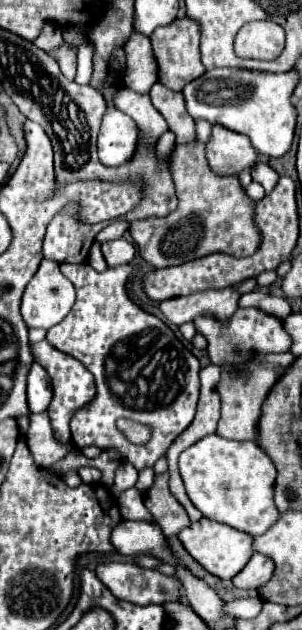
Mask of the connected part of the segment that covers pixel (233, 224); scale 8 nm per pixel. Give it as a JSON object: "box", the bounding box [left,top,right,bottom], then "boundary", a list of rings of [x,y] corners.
{"box":[130,143,262,267],"boundary":[[[176,143],[170,175],[176,187],[178,207],[166,217],[146,217],[132,221],[130,233],[144,261],[154,267],[182,265],[210,253],[248,257],[260,249],[262,235],[254,221],[254,201],[246,195],[238,177],[218,177],[206,163],[204,143]]]}

